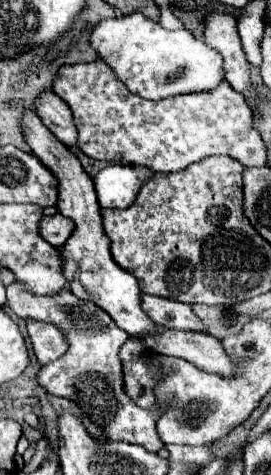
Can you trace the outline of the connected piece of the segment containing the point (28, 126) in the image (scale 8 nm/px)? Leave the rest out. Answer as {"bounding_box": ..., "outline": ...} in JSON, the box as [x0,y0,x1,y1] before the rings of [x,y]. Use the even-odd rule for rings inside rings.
{"bounding_box":[22,110,156,336],"outline":[[[26,110],[22,120],[22,134],[26,138],[26,144],[30,150],[42,160],[44,166],[58,178],[60,182],[60,196],[58,196],[58,212],[62,216],[74,218],[74,232],[66,240],[66,244],[60,248],[62,260],[64,260],[64,274],[70,280],[72,292],[80,300],[90,300],[98,304],[102,310],[106,310],[112,320],[126,330],[130,336],[142,336],[144,332],[152,332],[156,324],[142,312],[140,308],[140,288],[132,274],[124,272],[110,254],[110,238],[104,234],[102,218],[100,218],[100,206],[96,200],[96,190],[92,178],[84,172],[80,160],[72,154],[72,150],[62,144],[32,112]]]}

